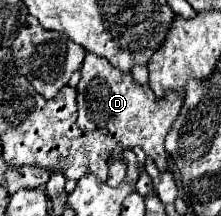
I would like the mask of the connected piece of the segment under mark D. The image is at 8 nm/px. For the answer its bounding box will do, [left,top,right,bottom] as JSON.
[78,54,182,186]

